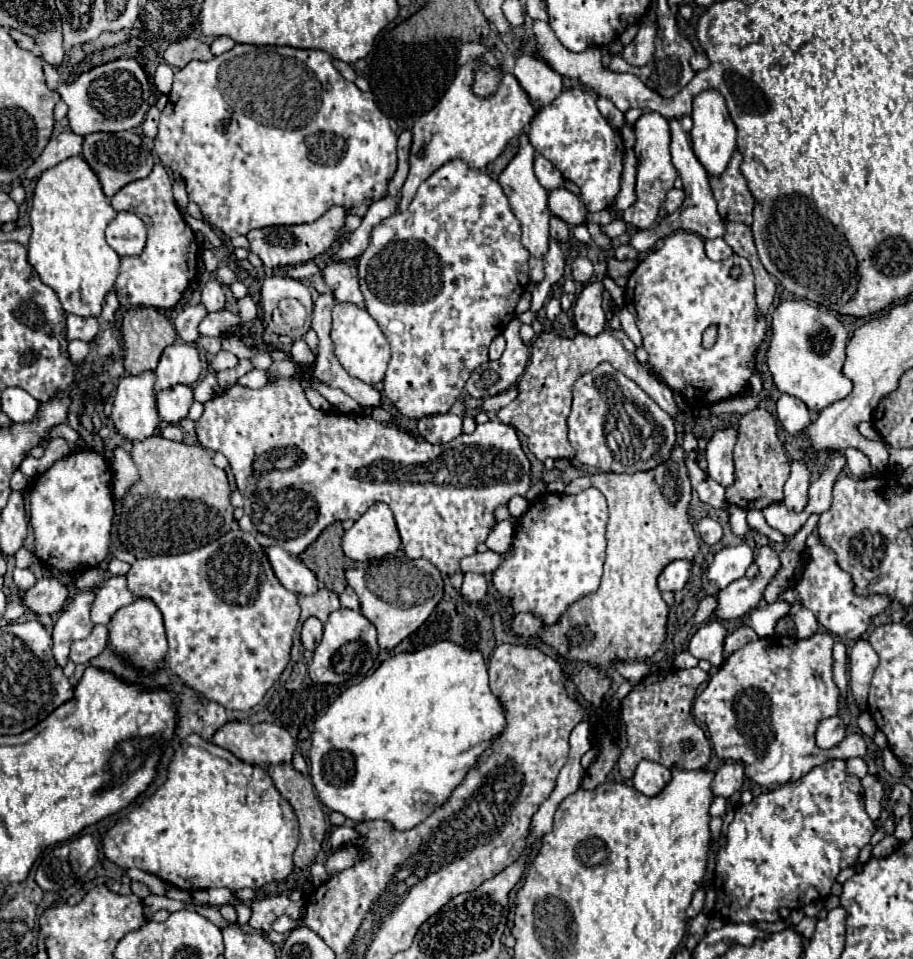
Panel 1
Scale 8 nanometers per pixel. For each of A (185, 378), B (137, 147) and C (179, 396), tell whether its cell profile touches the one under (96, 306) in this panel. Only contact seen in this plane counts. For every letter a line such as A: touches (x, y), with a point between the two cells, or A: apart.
A: apart
B: touches (94, 174)
C: apart

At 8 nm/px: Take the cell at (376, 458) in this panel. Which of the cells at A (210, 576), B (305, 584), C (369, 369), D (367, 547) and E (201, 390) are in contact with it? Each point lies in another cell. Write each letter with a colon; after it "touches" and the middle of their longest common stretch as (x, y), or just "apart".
A: touches (251, 535)
B: touches (281, 548)
C: apart
D: touches (392, 514)
E: touches (213, 396)

